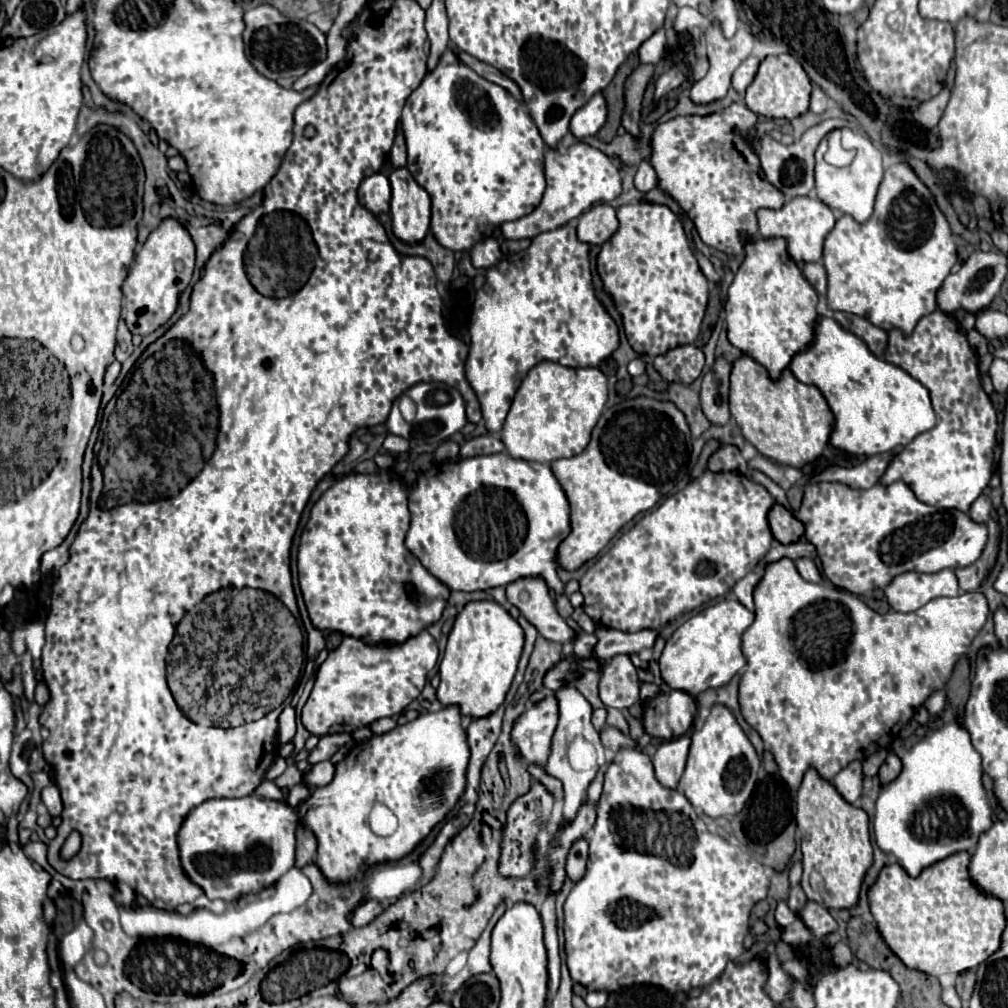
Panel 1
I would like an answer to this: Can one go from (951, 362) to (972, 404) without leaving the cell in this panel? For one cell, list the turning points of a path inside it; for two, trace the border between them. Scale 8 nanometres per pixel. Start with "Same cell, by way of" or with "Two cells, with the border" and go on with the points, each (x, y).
Same cell, by way of (966, 382)

